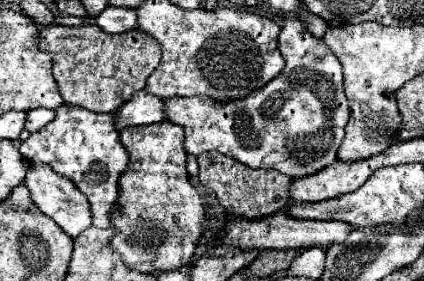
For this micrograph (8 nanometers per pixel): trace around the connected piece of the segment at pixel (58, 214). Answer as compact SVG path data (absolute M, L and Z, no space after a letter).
M31 165L31 169L27 171L27 177L25 177L25 185L31 191L31 199L35 201L39 211L45 213L47 217L51 217L69 237L77 237L77 233L91 227L91 209L89 209L87 197L83 193L79 193L79 189L69 179L53 173L51 167Z

